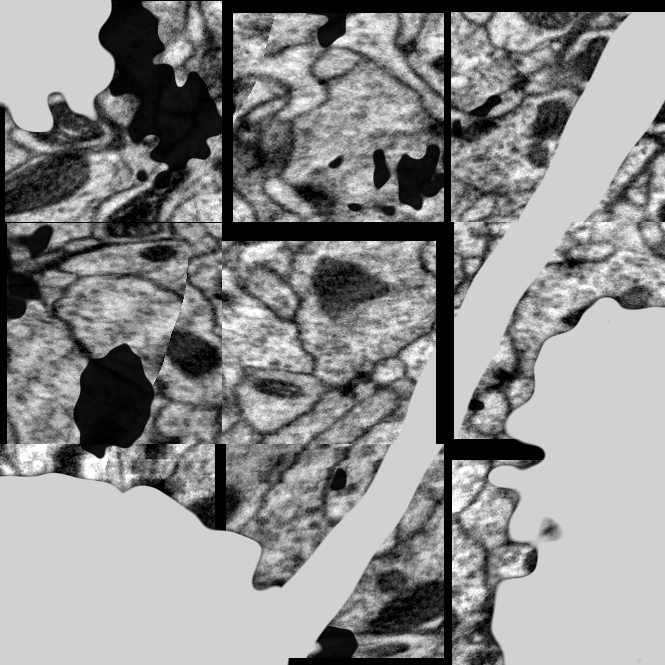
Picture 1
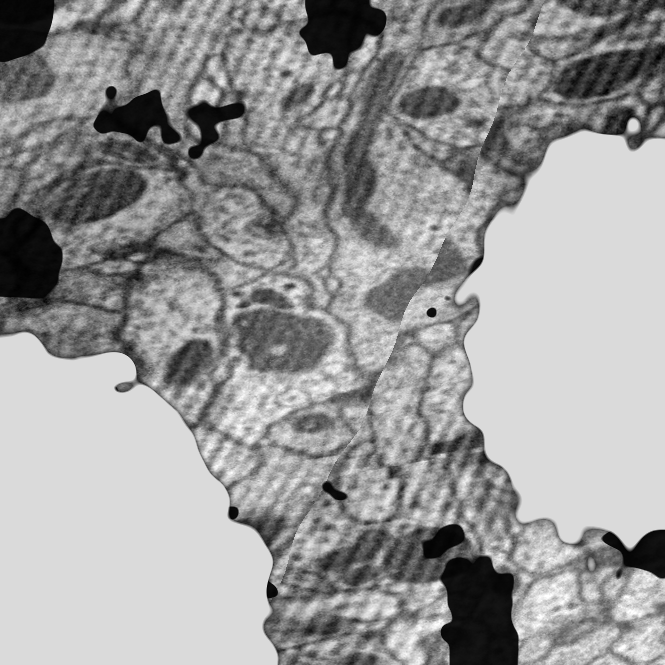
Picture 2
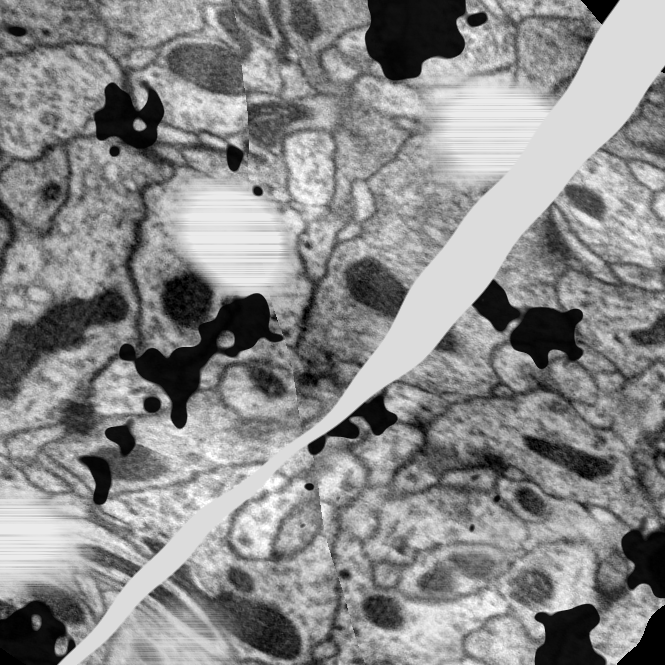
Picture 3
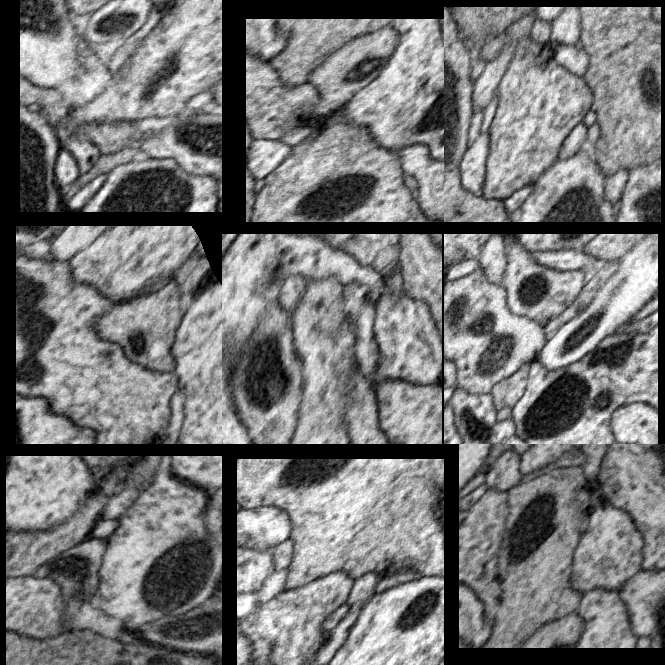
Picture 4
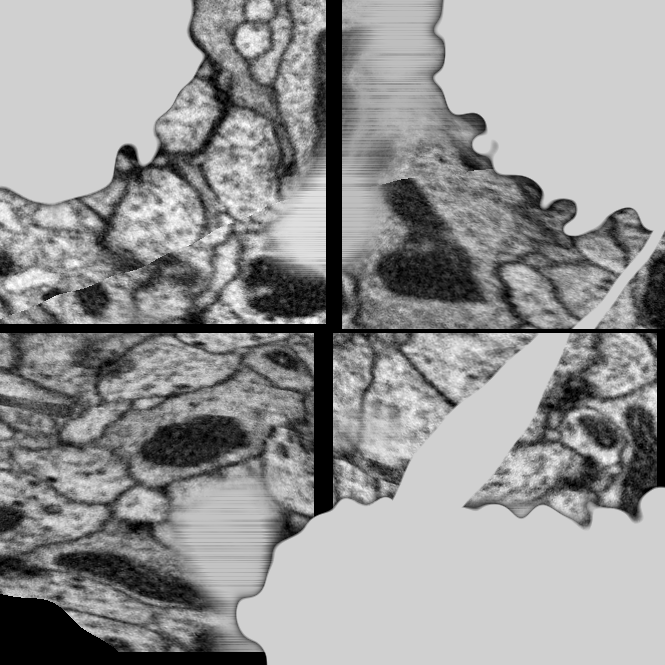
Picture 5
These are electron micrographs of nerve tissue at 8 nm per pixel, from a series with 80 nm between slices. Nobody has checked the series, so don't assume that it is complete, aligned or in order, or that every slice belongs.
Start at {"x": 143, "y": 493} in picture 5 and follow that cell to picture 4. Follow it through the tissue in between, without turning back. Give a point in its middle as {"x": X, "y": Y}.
{"x": 503, "y": 473}

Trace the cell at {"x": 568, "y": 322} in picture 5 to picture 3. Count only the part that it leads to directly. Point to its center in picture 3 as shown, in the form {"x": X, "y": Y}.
{"x": 516, "y": 364}

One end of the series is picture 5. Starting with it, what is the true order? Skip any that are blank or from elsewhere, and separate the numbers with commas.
5, 2, 4, 3, 1

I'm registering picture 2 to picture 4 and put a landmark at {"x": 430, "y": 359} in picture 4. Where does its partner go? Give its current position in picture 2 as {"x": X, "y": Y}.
{"x": 453, "y": 370}

